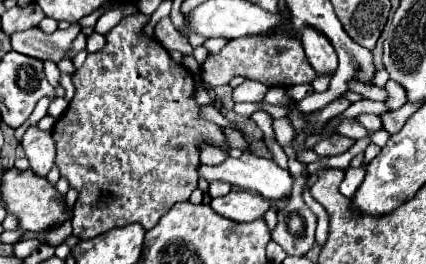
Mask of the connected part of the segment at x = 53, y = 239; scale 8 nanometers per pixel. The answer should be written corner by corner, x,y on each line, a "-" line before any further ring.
71,218
65,222
65,224
61,224
57,230
51,230
51,232
47,233
35,233
31,231
24,231
23,238
24,239
35,239
39,240
39,242
43,242
43,244
49,244
49,246
53,246
53,248
57,248
59,244
63,244
69,236
72,234
72,224

